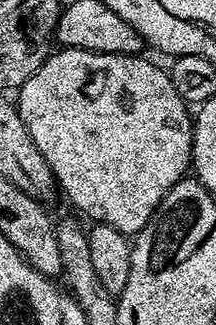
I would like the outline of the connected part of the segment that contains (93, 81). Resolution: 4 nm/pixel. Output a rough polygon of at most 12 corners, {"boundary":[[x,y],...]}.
{"boundary":[[53,51],[26,130],[89,221],[135,234],[192,162],[143,55]]}

